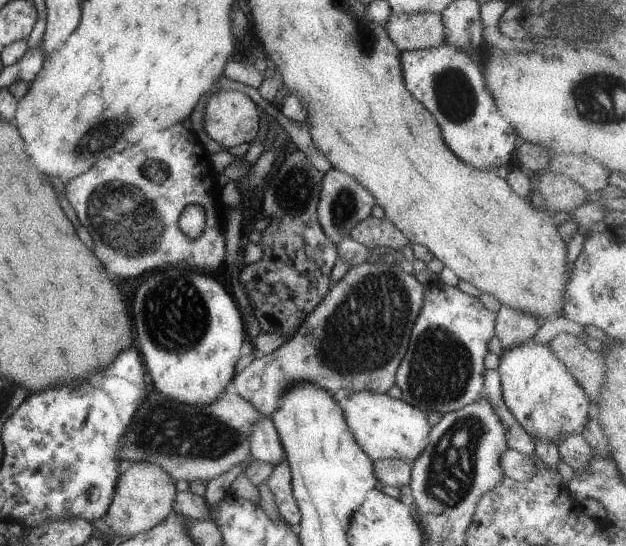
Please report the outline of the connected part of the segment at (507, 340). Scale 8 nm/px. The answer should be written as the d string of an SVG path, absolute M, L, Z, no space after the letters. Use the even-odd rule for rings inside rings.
M501 305L496 313L495 335L500 339L504 352L520 346L526 341L532 339L536 332L538 332L538 328L540 328L544 323L545 320L542 317L537 317L536 315Z

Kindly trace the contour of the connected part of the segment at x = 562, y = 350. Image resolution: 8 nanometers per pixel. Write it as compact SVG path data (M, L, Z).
M558 333L548 344L549 349L566 365L568 372L578 381L595 406L604 378L602 356L588 350L574 333Z

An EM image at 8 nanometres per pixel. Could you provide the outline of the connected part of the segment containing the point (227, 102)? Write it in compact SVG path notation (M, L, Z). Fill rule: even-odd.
M238 91L210 94L203 119L206 134L225 149L252 142L260 122L254 101Z

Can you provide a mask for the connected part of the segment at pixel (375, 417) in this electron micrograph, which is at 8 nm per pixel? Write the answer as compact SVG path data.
M338 389L333 397L342 407L344 418L352 431L356 442L373 460L404 459L416 460L430 442L433 425L427 413L402 399L393 399L376 391L353 391Z

